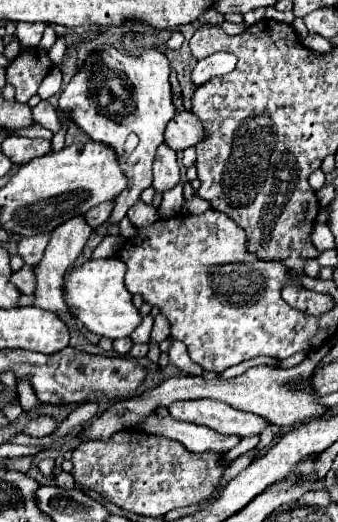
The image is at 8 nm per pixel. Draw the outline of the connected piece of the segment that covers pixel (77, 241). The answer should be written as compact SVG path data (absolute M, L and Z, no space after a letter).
M74 217L66 223L62 223L62 227L56 227L50 235L48 247L44 251L44 257L40 259L38 265L34 265L34 275L36 275L36 289L34 289L34 307L51 312L68 312L68 308L64 305L64 293L62 293L62 277L64 273L70 269L70 265L78 259L78 255L82 253L88 237L92 233L92 227L86 227L86 223L82 223L82 217Z

